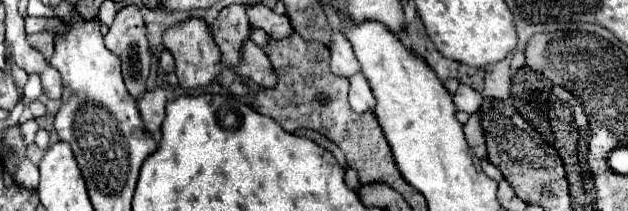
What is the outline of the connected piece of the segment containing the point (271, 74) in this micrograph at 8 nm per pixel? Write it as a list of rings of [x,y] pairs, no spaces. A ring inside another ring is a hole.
[[[253,41],[243,45],[243,51],[245,51],[243,65],[235,67],[235,73],[253,79],[261,87],[267,87],[267,89],[275,87],[277,85],[277,75],[275,75],[275,69],[273,69],[269,57],[263,55],[263,51]]]

